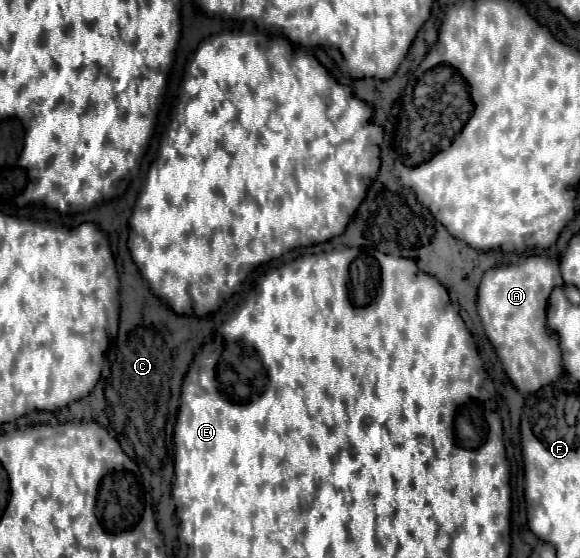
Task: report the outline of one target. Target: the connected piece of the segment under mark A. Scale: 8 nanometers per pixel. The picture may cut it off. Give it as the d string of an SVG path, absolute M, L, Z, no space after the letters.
M529 257L521 265L505 265L489 269L479 285L477 313L487 339L491 341L497 357L503 365L507 379L521 391L537 393L543 385L557 381L563 367L559 355L559 343L555 335L547 335L545 329L545 307L555 285L559 285L561 273L553 259Z

